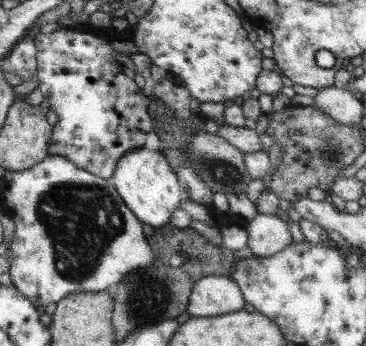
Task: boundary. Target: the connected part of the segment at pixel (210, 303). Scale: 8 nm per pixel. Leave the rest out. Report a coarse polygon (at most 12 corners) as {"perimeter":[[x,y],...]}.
{"perimeter":[[229,276],[198,279],[187,311],[213,317],[241,310],[242,290]]}

